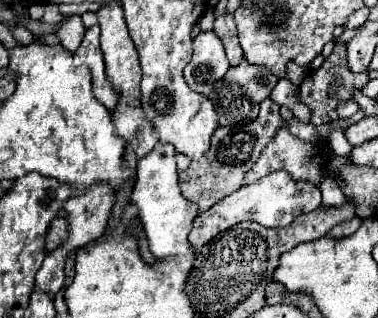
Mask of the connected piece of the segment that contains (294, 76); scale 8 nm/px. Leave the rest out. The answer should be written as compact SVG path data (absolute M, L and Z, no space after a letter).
M289 64L287 80L291 80L295 86L299 86L299 84L303 82L303 78L305 78L305 72L307 72L307 68L301 68L301 66L297 66L297 64Z

